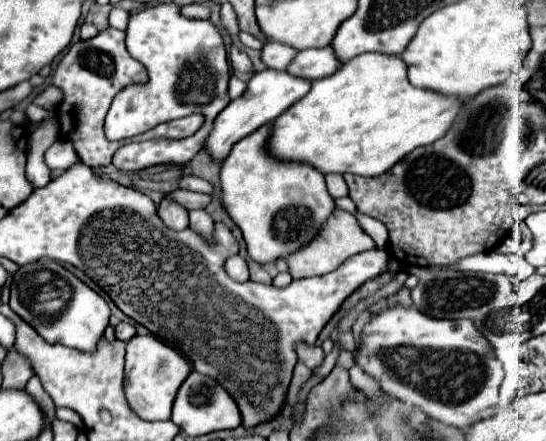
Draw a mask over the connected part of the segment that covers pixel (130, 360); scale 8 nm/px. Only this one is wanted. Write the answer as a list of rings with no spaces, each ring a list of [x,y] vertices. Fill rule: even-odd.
[[[152,333],[132,337],[126,347],[124,367],[124,395],[128,405],[144,421],[168,421],[176,391],[190,371],[190,361],[182,353],[178,353],[178,349],[166,345]]]

